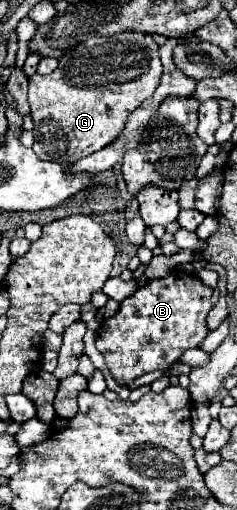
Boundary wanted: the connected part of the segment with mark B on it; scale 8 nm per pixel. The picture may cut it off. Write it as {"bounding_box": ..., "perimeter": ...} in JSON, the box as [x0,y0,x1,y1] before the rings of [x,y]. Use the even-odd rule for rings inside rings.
{"bounding_box":[95,270,211,386],"perimeter":[[[173,270],[165,278],[139,286],[129,298],[125,298],[119,312],[103,320],[95,340],[115,382],[119,386],[129,386],[135,378],[147,372],[167,370],[171,364],[179,362],[185,350],[201,346],[211,332],[207,328],[211,294],[211,288],[207,288],[197,274]]]}

